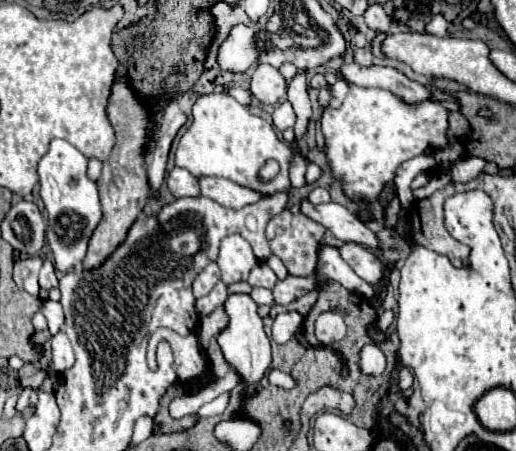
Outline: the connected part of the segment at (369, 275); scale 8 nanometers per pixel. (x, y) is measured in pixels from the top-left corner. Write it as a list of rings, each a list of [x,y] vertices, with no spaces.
[[[343,243],[339,247],[339,253],[341,253],[343,261],[367,283],[375,285],[383,277],[383,265],[371,249],[363,247],[359,243]]]

